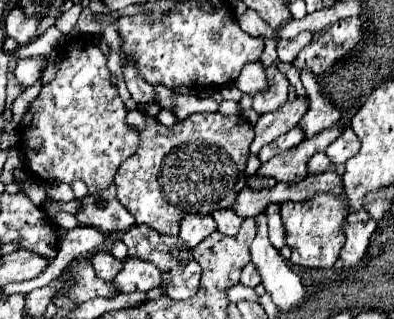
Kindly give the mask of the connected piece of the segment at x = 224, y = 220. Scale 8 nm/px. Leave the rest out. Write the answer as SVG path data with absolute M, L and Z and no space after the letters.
M214 210L214 212L212 212L212 218L214 218L216 224L218 224L218 232L228 234L228 236L238 234L240 224L242 224L242 218L236 216L232 210Z

